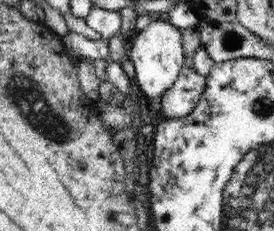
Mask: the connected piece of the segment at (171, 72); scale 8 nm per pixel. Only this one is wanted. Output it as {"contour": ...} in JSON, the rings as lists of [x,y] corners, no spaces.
{"contour":[[[167,19],[151,20],[147,27],[137,31],[129,56],[134,61],[136,81],[145,96],[156,99],[175,83],[186,57],[182,33],[182,29]]]}

